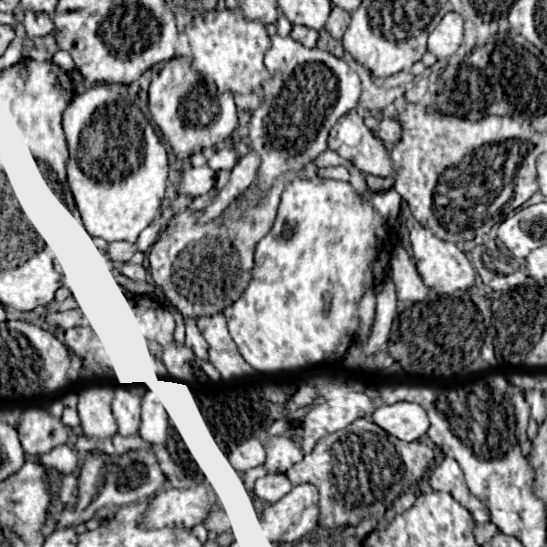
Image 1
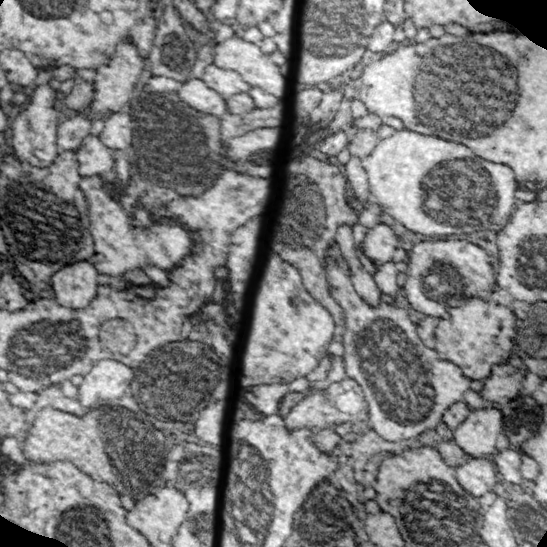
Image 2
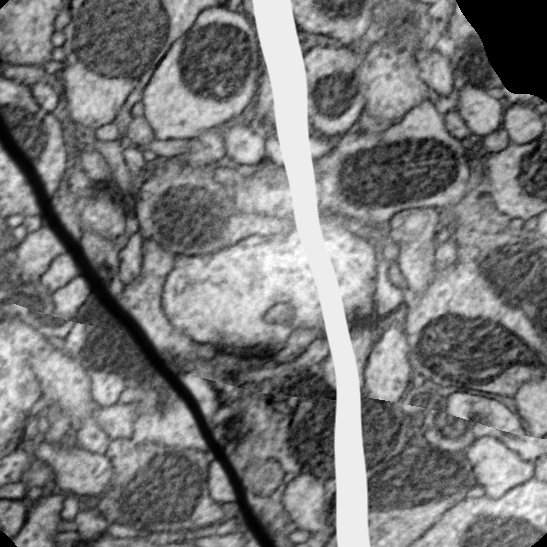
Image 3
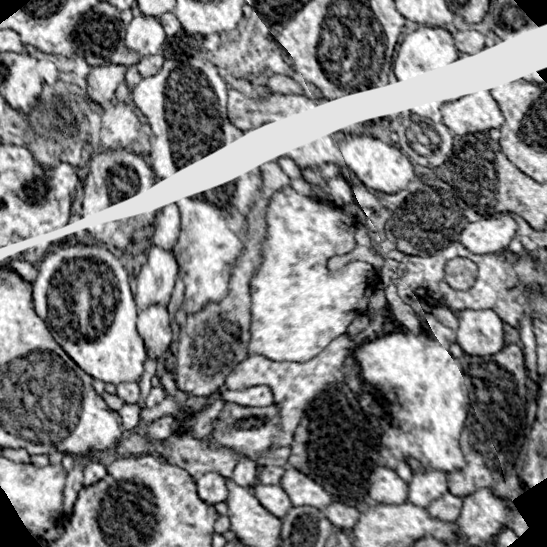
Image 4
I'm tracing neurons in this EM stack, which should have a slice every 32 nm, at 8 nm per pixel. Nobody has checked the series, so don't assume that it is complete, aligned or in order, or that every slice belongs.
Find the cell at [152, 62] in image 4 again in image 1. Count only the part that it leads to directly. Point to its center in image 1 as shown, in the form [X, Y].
[307, 37]

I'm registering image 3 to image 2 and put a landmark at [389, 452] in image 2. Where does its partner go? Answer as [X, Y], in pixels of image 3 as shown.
[479, 196]

